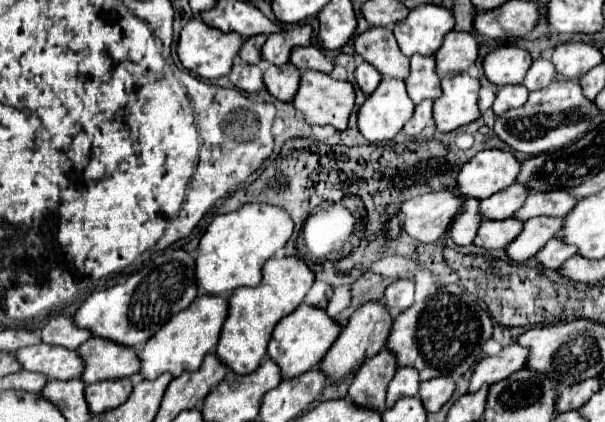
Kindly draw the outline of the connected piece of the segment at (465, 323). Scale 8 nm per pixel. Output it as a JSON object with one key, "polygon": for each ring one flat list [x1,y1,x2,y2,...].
{"polygon":[[461,285,441,287,435,295,403,311,395,323,399,323,399,327,393,325,387,347,395,353,399,365,415,367,423,381,441,375,457,381,485,357,483,343,493,337,493,321,485,301,471,295]]}

